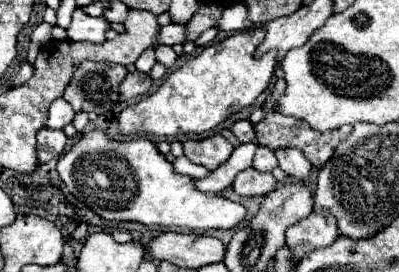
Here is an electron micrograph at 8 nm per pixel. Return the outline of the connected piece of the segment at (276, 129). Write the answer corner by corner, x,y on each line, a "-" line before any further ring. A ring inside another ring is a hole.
279,78
279,80
275,82
275,86
273,86
273,92
267,96
267,100
265,100
263,106
261,106
263,112
265,112
265,118
263,118
259,124
255,124
255,132
257,132
257,142
259,142
259,146
269,146
269,148
273,148
273,150
277,150
277,148
297,148
297,150
301,150
301,152
305,154
305,158
307,158
315,168
323,168
323,164
327,164
329,158
333,156
335,148
351,134
353,126
343,126
343,128
337,128
335,132
317,132
317,130
309,128
307,124
299,122
297,118
287,118
287,116
283,116
283,114
277,110
277,102
279,102
279,98
283,96
283,90
285,90
285,80

